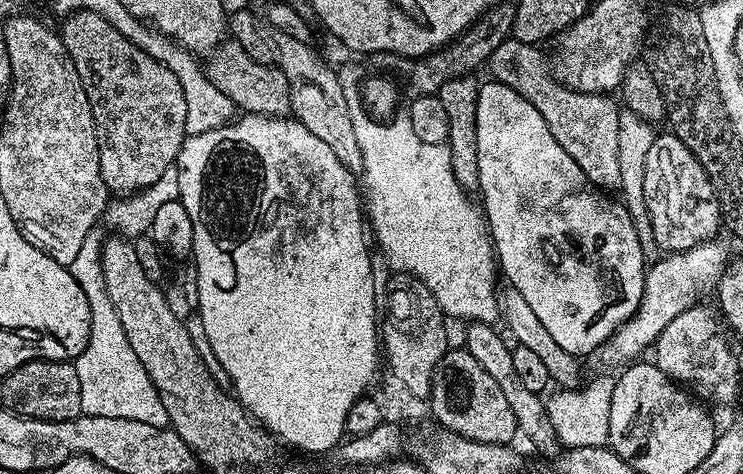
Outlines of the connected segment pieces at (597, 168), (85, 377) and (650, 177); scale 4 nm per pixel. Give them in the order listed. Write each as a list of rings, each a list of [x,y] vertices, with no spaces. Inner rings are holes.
[[[509,38],[494,50],[488,59],[487,71],[492,71],[491,79],[498,84],[510,86],[515,92],[521,92],[525,98],[546,118],[550,134],[558,138],[558,146],[582,166],[582,174],[588,181],[601,190],[620,188],[622,172],[620,170],[620,114],[621,109],[608,94],[575,92],[556,79],[550,60],[540,53],[534,44],[523,44],[521,40]]]
[[[92,231],[82,242],[74,262],[70,265],[74,282],[82,286],[86,302],[90,302],[90,338],[86,350],[76,357],[74,363],[78,370],[78,383],[82,385],[82,413],[98,418],[130,418],[138,422],[150,422],[150,426],[169,427],[166,406],[146,374],[146,366],[138,362],[138,354],[126,339],[126,330],[122,330],[122,321],[118,319],[118,310],[110,302],[106,292],[106,282],[102,274],[102,236],[99,231]]]
[[[657,135],[650,146],[650,154],[646,154],[646,174],[644,175],[644,205],[650,216],[654,242],[661,253],[685,252],[704,240],[711,240],[722,228],[721,197],[712,188],[706,170],[690,154],[690,150],[676,136]]]

